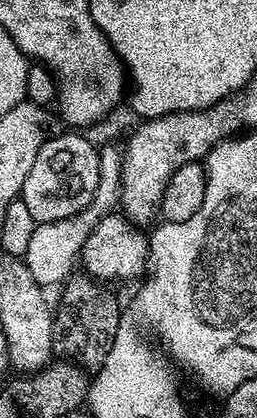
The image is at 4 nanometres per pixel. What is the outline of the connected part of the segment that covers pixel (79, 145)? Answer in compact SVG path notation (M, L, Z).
M61 134L49 138L39 148L39 156L35 156L35 164L31 164L31 172L27 172L27 180L21 189L20 201L25 202L25 210L33 217L34 223L49 222L71 218L81 209L91 204L92 197L99 185L100 156L98 147L93 147L85 138L77 134Z

